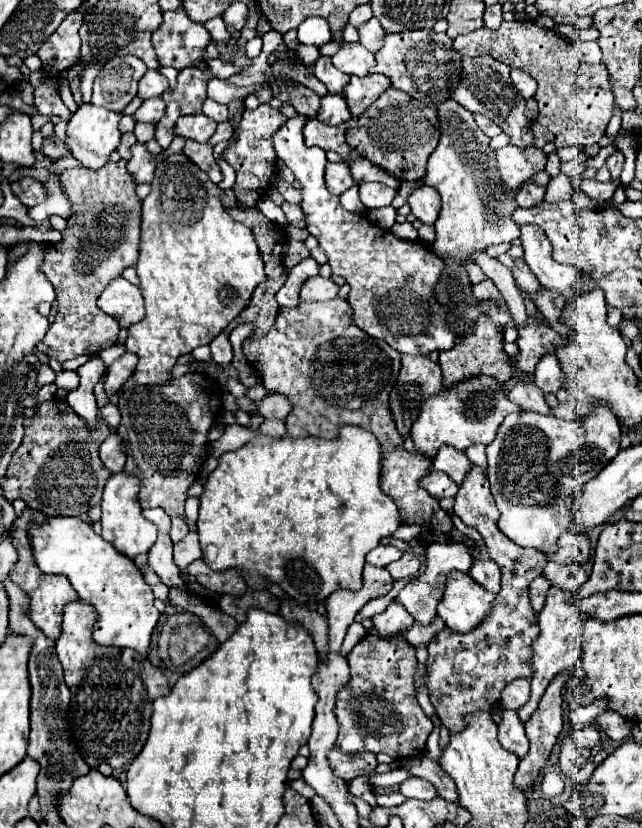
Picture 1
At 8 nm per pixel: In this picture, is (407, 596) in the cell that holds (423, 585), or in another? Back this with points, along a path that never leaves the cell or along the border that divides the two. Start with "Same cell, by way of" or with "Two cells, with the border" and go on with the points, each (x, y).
Same cell, by way of (415, 594)

